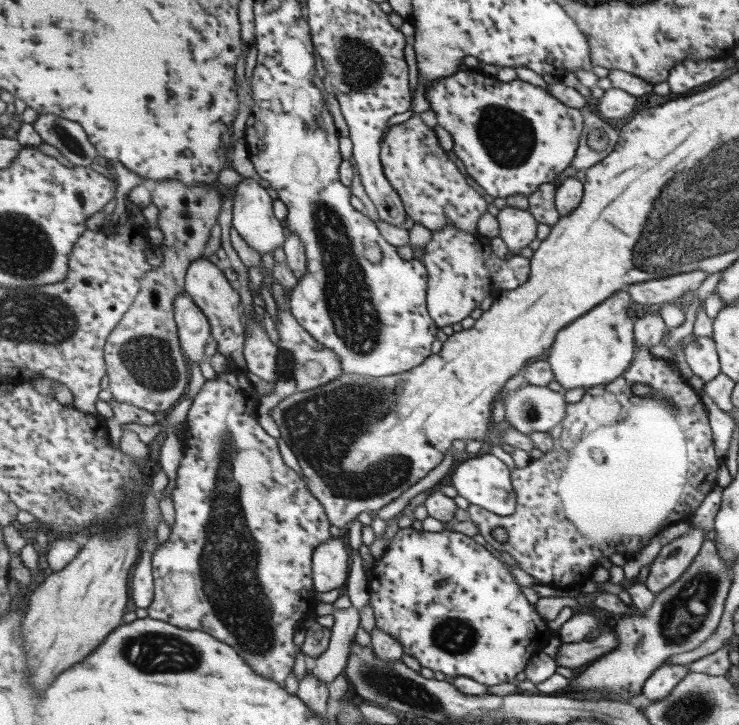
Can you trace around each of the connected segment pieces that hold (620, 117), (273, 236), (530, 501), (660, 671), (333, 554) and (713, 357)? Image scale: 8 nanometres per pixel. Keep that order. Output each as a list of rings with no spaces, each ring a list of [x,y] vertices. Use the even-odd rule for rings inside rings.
[[[612,86],[604,91],[600,100],[592,101],[591,107],[603,118],[612,118],[621,123],[636,112],[635,104],[637,104],[636,96]]]
[[[242,178],[235,186],[233,192],[232,206],[232,226],[238,230],[239,234],[259,253],[273,253],[275,248],[284,248],[285,228],[281,224],[281,219],[277,218],[274,211],[274,199],[269,196],[266,188],[263,188],[257,180],[253,178]]]
[[[638,346],[637,356],[632,363],[632,367],[628,372],[618,380],[611,384],[601,387],[587,389],[582,399],[576,404],[568,404],[567,416],[563,422],[557,424],[551,430],[551,437],[555,441],[555,446],[551,452],[546,452],[537,460],[527,466],[527,468],[517,468],[512,472],[512,483],[517,491],[517,510],[511,516],[501,516],[495,512],[485,511],[482,507],[470,504],[468,513],[470,519],[479,528],[479,534],[486,540],[487,548],[494,548],[497,551],[506,551],[513,555],[513,559],[517,562],[517,566],[527,572],[531,577],[535,578],[540,584],[553,586],[555,588],[573,590],[574,594],[578,592],[578,586],[586,579],[590,580],[591,570],[599,565],[599,560],[603,557],[611,558],[615,552],[633,552],[633,556],[639,553],[643,547],[647,547],[647,543],[651,543],[651,539],[657,533],[663,531],[665,527],[675,525],[679,521],[691,520],[695,511],[701,507],[703,500],[707,498],[709,493],[717,487],[717,453],[709,420],[709,413],[705,410],[702,402],[701,394],[697,394],[687,383],[677,370],[674,370],[665,359],[657,359],[652,354],[652,347]],[[635,384],[645,384],[654,392],[647,396],[637,396],[633,392]],[[497,528],[505,528],[508,539],[505,543],[499,544],[497,540],[491,537],[491,530]]]
[[[671,664],[662,665],[658,668],[645,683],[643,688],[643,697],[648,698],[650,702],[659,701],[667,698],[669,693],[689,674],[687,665]]]
[[[329,538],[313,554],[313,580],[317,592],[344,590],[351,558],[347,546],[339,538]]]
[[[698,337],[686,346],[685,359],[692,373],[711,382],[719,373],[717,346],[712,337]]]

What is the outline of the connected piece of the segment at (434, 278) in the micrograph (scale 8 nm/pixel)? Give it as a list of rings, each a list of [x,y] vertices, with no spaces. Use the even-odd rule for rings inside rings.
[[[447,224],[441,232],[432,234],[432,239],[424,247],[422,261],[428,268],[428,310],[429,314],[436,320],[439,329],[452,324],[463,322],[475,308],[479,308],[481,302],[487,296],[495,297],[504,290],[519,288],[528,282],[531,275],[531,258],[525,259],[520,255],[506,258],[497,257],[490,248],[489,240],[479,230],[476,232],[463,232],[453,224]]]

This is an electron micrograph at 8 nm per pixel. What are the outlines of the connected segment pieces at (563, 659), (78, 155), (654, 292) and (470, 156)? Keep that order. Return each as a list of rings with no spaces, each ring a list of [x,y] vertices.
[[[609,631],[601,634],[593,641],[581,641],[578,643],[563,643],[557,651],[557,662],[560,666],[569,669],[584,666],[587,662],[600,659],[621,643],[617,632]]]
[[[41,114],[33,124],[35,131],[76,166],[91,166],[100,156],[80,122],[57,114]]]
[[[695,270],[664,279],[631,284],[625,290],[631,294],[634,302],[642,305],[671,302],[679,304],[687,291],[697,292],[697,288],[705,282],[707,275],[705,270]]]
[[[478,69],[461,70],[457,74],[453,74],[453,76],[441,78],[441,80],[435,82],[433,86],[429,86],[427,97],[429,97],[429,101],[431,101],[431,110],[437,113],[439,126],[443,126],[443,128],[453,135],[454,152],[466,167],[466,172],[481,190],[487,192],[494,198],[506,199],[509,198],[509,196],[521,194],[530,197],[533,192],[537,192],[537,189],[542,184],[555,182],[555,178],[557,178],[559,174],[562,174],[563,170],[567,170],[567,168],[571,166],[571,163],[573,163],[573,159],[575,159],[575,155],[577,155],[577,151],[579,150],[579,142],[577,140],[581,138],[581,133],[584,132],[584,110],[570,107],[553,96],[553,94],[549,94],[548,90],[540,88],[539,86],[534,86],[533,84],[529,84],[529,82],[524,82],[518,78],[511,82],[501,82],[495,75],[485,76],[485,74],[481,73]]]

